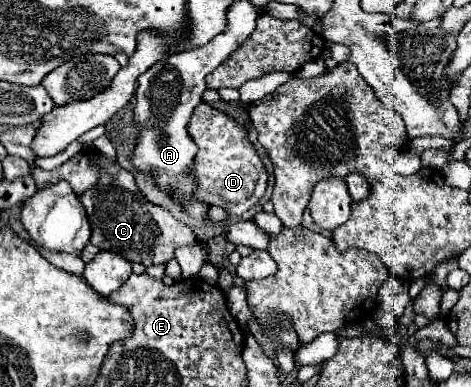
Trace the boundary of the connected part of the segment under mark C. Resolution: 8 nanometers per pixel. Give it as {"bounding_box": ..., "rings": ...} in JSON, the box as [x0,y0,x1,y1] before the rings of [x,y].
{"bounding_box":[80,152,196,266],"rings":[[[96,152],[92,160],[96,160],[96,166],[100,166],[100,178],[92,192],[80,194],[80,202],[84,204],[92,226],[90,242],[94,246],[98,246],[100,250],[120,252],[130,262],[142,262],[144,266],[152,266],[172,260],[174,250],[180,244],[196,242],[192,230],[184,222],[178,222],[168,210],[154,206],[144,196],[140,196],[132,172],[124,170],[100,152]]]}

